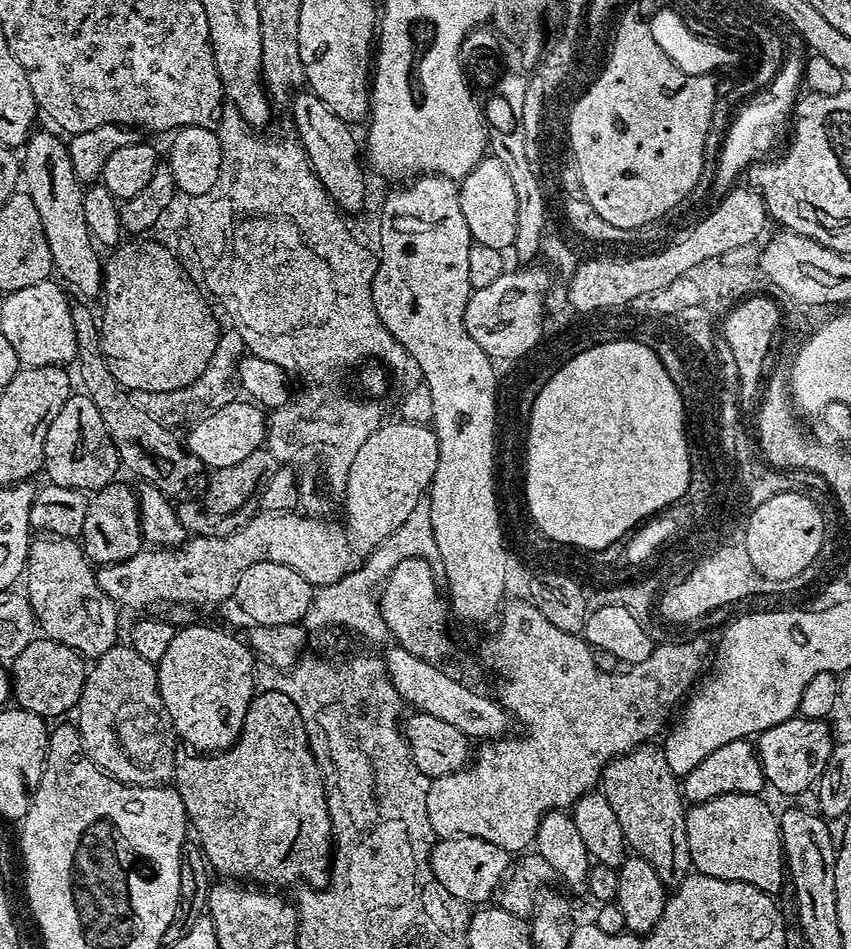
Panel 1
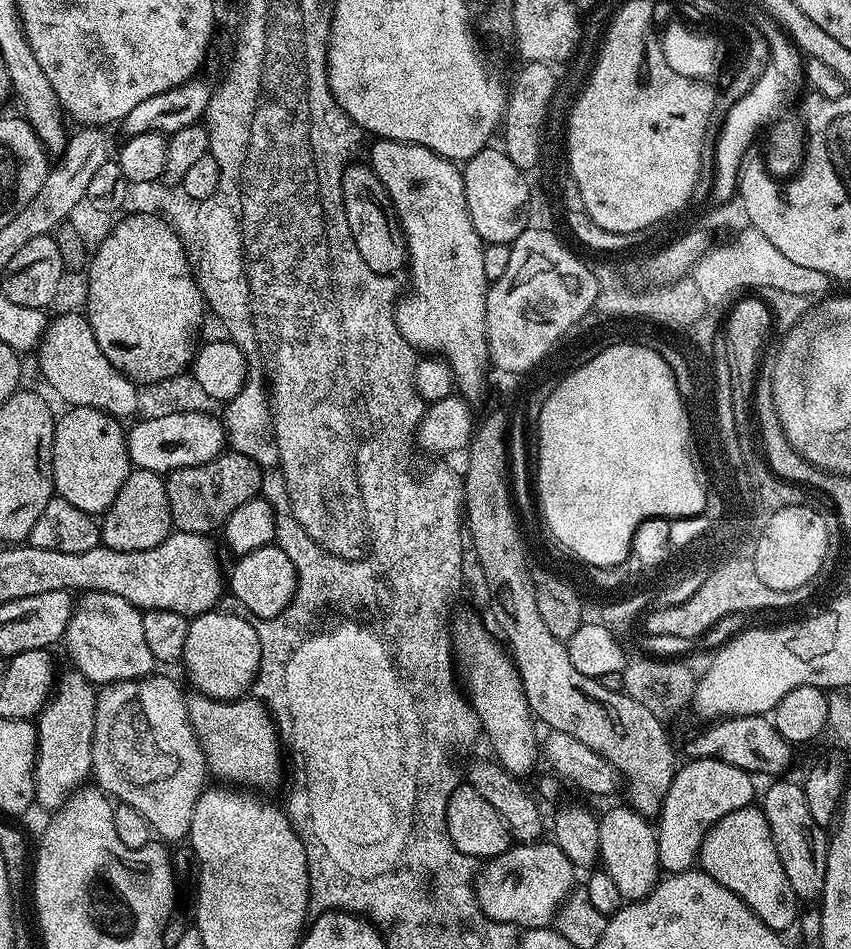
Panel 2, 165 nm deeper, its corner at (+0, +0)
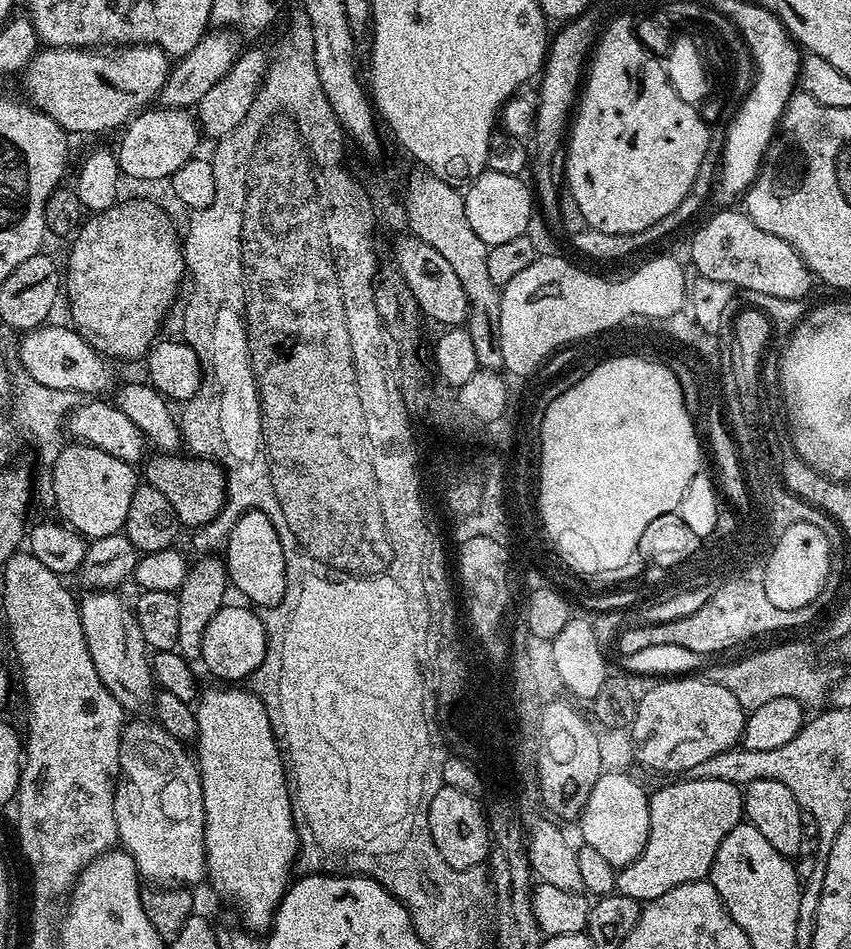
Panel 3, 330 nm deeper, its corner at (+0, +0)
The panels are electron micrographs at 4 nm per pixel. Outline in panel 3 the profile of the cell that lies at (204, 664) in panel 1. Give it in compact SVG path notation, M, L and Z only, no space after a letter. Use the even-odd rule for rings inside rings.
M231 604L220 608L218 614L214 614L214 618L210 618L210 626L206 626L206 634L202 634L200 660L220 679L217 681L244 682L258 670L258 666L262 666L268 639L259 611L248 606L239 608L238 605Z

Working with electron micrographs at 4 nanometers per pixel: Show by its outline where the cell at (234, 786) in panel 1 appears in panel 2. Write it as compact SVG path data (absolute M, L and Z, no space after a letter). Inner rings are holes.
M189 691L184 697L186 714L190 718L190 726L200 743L204 755L207 771L217 776L220 782L244 782L249 780L249 785L260 790L272 788L280 780L280 760L282 764L282 745L276 730L276 723L268 708L255 698L241 698L238 700L215 700L204 692Z

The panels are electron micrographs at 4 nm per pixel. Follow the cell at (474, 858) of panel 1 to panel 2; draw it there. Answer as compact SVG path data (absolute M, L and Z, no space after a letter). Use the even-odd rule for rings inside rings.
M516 842L502 854L491 857L488 864L479 869L474 877L474 891L480 908L492 920L499 924L510 924L520 930L529 928L546 928L553 923L556 911L560 909L560 903L566 899L574 887L572 875L574 869L570 858L562 854L562 850L555 842Z

